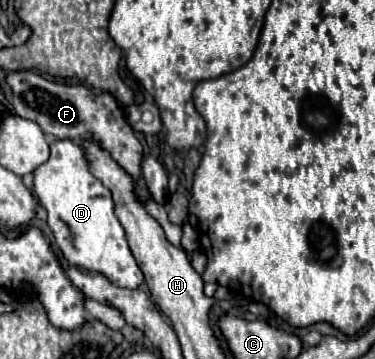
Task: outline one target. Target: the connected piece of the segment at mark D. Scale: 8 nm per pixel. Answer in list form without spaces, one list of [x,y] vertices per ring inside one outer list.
[[[72,139],[50,143],[50,157],[34,169],[34,193],[42,207],[48,211],[48,225],[54,231],[56,243],[70,265],[104,273],[114,285],[136,289],[144,275],[136,265],[124,229],[114,215],[114,201],[110,191],[88,171],[84,149]]]

